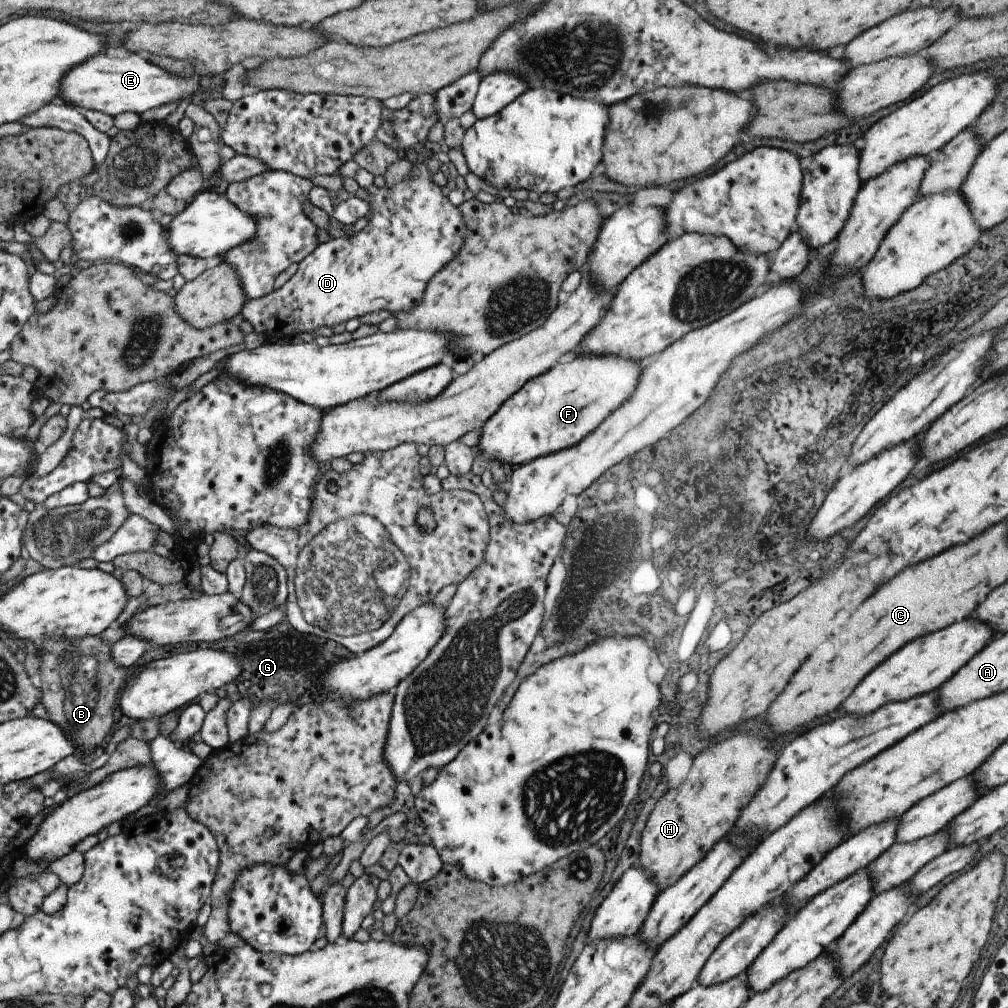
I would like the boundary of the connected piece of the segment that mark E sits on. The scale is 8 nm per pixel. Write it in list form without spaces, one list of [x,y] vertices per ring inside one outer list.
[[[100,53],[62,75],[58,101],[77,107],[82,112],[92,109],[113,117],[125,112],[140,115],[150,108],[183,100],[201,90],[208,90],[212,97],[220,96],[224,85],[225,80],[220,79],[219,75],[200,77],[194,72],[189,77],[182,77],[170,74],[150,61],[142,59],[138,53],[128,54],[124,58],[110,58],[106,53]]]

